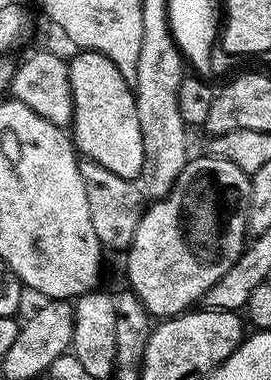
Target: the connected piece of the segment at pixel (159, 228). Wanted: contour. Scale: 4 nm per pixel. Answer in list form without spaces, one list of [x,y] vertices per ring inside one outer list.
[[[204,155],[204,157],[192,156],[188,160],[187,166],[181,171],[181,175],[177,175],[177,183],[173,183],[171,193],[152,200],[144,208],[143,218],[137,227],[136,234],[133,235],[131,246],[126,250],[125,256],[127,256],[127,281],[131,284],[128,285],[130,292],[135,293],[137,299],[141,299],[145,311],[151,314],[152,318],[166,319],[168,317],[177,317],[180,313],[186,313],[192,307],[198,306],[202,302],[203,296],[209,291],[209,287],[213,287],[213,283],[217,283],[217,279],[221,279],[221,275],[225,275],[234,267],[237,259],[243,254],[245,242],[249,237],[247,232],[247,212],[250,206],[251,178],[245,170],[237,167],[235,163],[229,163],[227,159]]]

